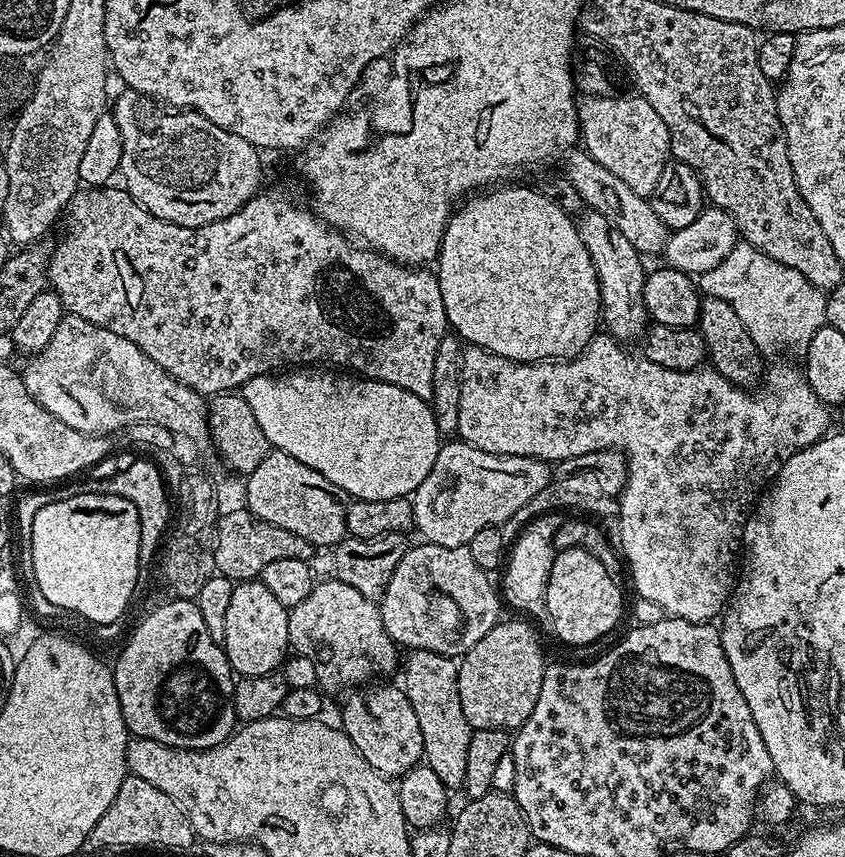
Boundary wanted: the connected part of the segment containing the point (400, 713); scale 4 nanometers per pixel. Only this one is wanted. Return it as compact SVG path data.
M376 682L367 690L349 691L344 700L342 727L358 754L362 754L376 772L399 778L423 761L424 747L422 730L418 727L418 717L414 715L414 706L410 706L408 695L403 687L396 685L395 688L388 683L392 682Z

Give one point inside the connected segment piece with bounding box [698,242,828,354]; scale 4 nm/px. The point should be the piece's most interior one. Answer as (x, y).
(780, 308)

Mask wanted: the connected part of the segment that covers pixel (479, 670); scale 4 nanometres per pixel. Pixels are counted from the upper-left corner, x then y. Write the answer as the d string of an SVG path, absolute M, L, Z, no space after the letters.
M501 619L468 652L458 667L458 694L462 698L462 714L473 729L503 728L515 730L530 718L546 667L544 652L533 625L527 619Z

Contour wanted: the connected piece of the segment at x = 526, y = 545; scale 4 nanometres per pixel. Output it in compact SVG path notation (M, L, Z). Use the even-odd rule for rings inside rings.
M560 512L545 513L535 516L527 525L525 525L514 543L509 547L506 561L504 564L504 582L500 584L503 601L508 603L516 610L517 613L530 617L533 621L539 620L540 623L547 625L549 623L549 611L546 610L546 585L550 578L550 569L553 566L553 558L555 556L554 535L561 529L565 522L565 515Z

